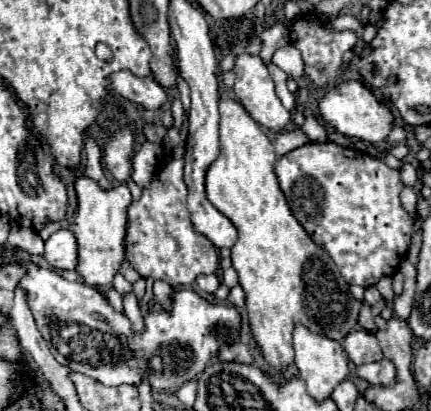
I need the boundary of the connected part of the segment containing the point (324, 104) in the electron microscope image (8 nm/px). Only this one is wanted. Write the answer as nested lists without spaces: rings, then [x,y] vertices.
[[[354,79],[340,81],[330,91],[326,91],[318,99],[318,113],[320,113],[320,119],[324,121],[324,125],[336,129],[338,133],[342,133],[346,137],[358,137],[366,143],[384,141],[392,129],[392,111],[384,103],[380,103],[372,95],[372,91],[362,85],[362,81],[354,81]]]

